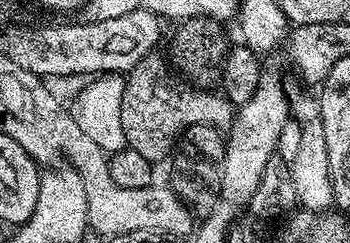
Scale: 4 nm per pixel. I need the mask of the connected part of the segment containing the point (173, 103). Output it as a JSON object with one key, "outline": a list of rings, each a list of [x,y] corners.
{"outline":[[[156,51],[145,55],[141,63],[130,69],[125,77],[125,91],[121,99],[121,127],[125,127],[128,146],[134,147],[154,162],[155,133],[179,133],[192,125],[216,125],[220,131],[226,130],[235,120],[236,106],[219,91],[208,91],[192,87],[186,80],[173,72],[168,58]]]}

